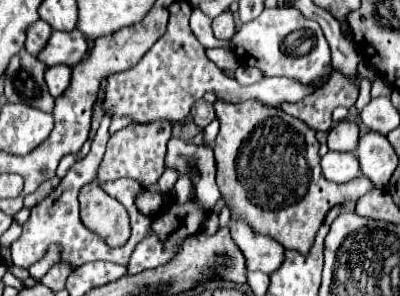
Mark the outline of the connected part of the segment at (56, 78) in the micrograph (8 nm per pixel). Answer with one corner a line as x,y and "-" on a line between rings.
51,66
47,72
45,72
45,82
49,86
49,92
51,96
61,96
67,86
71,84
71,68
69,66

